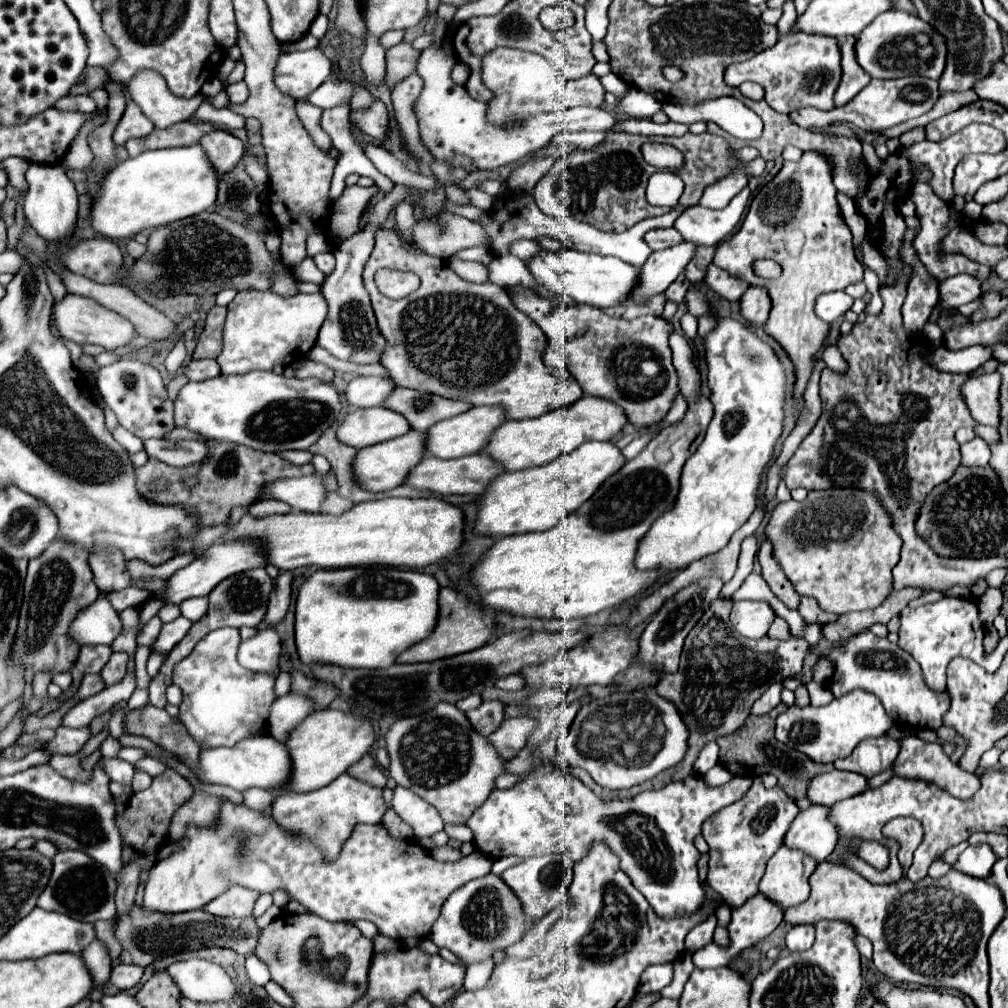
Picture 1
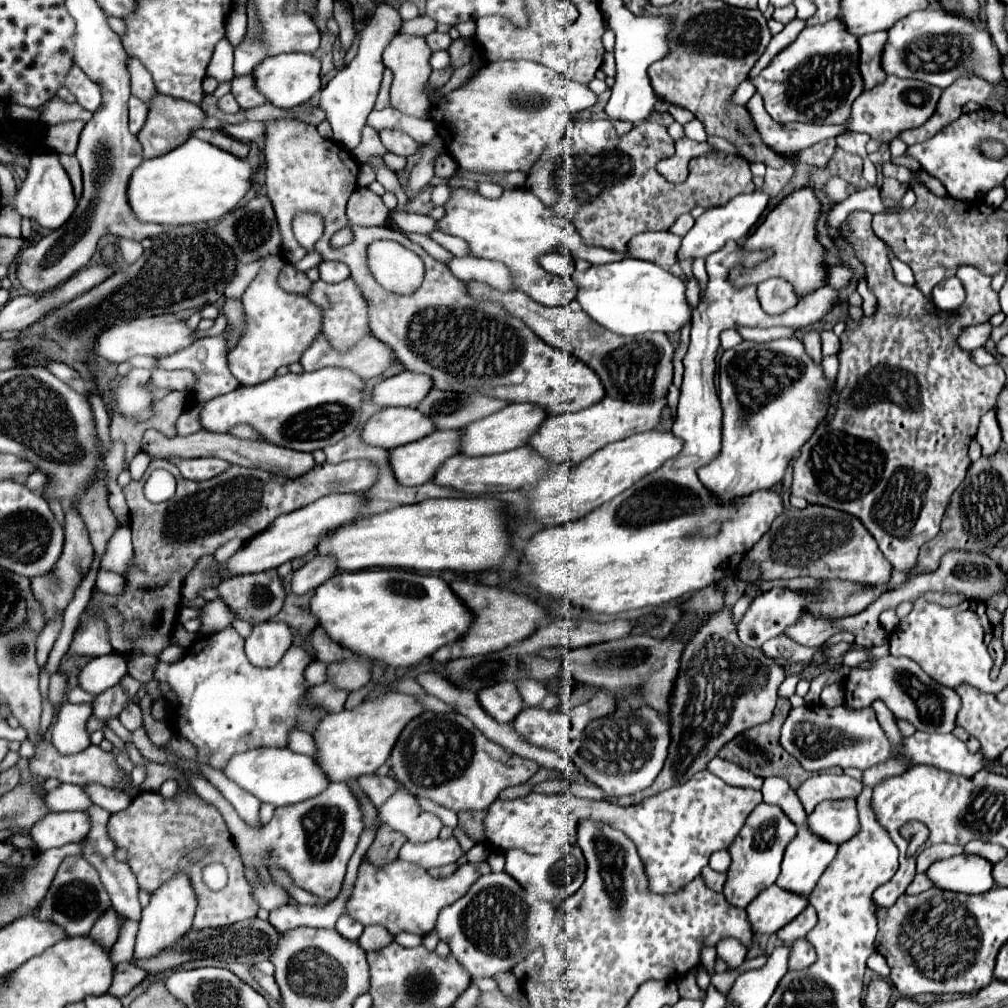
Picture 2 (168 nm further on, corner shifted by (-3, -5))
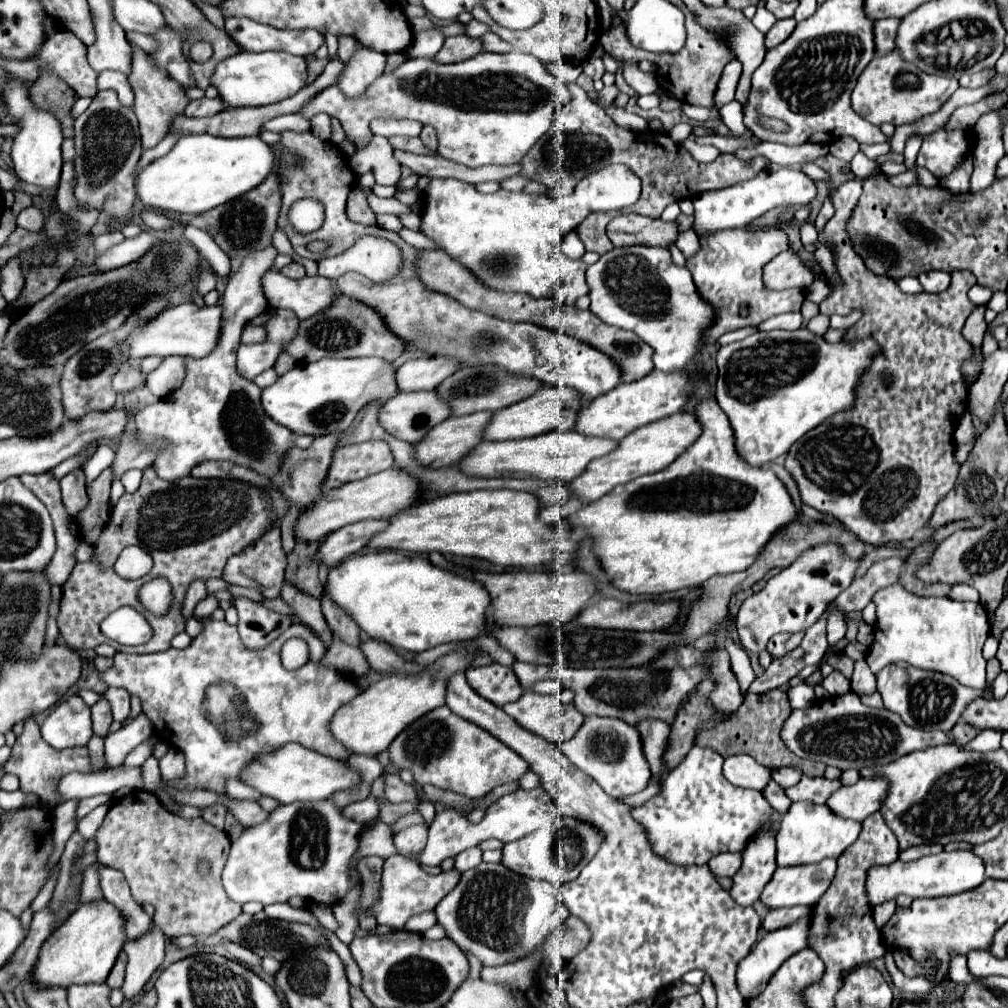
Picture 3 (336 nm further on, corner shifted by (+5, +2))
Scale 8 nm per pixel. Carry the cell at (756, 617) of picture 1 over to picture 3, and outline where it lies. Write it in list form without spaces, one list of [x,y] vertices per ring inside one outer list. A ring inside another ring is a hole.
[[[825,542],[821,546],[805,550],[791,566],[769,578],[761,592],[755,592],[741,604],[741,610],[735,618],[739,644],[747,652],[759,654],[775,634],[805,632],[823,616],[823,612],[827,610],[827,602],[831,602],[833,598],[837,598],[837,594],[851,586],[861,560],[863,558],[853,560],[845,556],[843,546],[835,542]]]

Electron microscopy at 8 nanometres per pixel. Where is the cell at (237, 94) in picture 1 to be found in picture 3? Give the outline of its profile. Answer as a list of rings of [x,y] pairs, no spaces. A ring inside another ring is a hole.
[[[201,98],[201,100],[193,100],[187,104],[185,108],[185,116],[189,118],[203,118],[203,116],[215,116],[219,110],[223,108],[223,100],[221,98]]]

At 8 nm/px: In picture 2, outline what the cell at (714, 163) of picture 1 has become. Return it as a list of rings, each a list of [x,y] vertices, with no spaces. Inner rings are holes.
[[[585,119],[585,121],[575,121],[565,135],[565,139],[557,147],[559,151],[559,167],[555,171],[555,185],[559,189],[559,199],[553,205],[553,211],[557,215],[563,215],[569,219],[577,231],[585,237],[589,245],[601,245],[607,249],[623,251],[627,243],[631,241],[633,235],[645,233],[645,231],[667,231],[679,215],[689,213],[695,205],[701,207],[717,207],[725,205],[731,201],[735,195],[741,193],[751,193],[755,191],[755,185],[751,181],[751,169],[749,161],[731,155],[725,151],[709,151],[701,157],[693,157],[689,161],[689,177],[681,185],[673,185],[665,181],[657,171],[655,163],[661,157],[673,155],[673,139],[669,137],[667,129],[655,121],[643,121],[635,125],[627,135],[619,137],[613,129],[613,123],[609,119]],[[601,199],[601,221],[599,225],[589,225],[589,217],[597,217],[597,205]]]

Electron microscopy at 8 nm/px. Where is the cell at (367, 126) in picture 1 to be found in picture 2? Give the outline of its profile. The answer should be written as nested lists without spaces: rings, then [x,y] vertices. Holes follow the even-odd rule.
[[[383,129],[379,131],[379,137],[381,137],[381,143],[395,155],[403,155],[403,157],[409,157],[417,151],[419,143],[413,141],[407,133],[399,131],[399,129]]]

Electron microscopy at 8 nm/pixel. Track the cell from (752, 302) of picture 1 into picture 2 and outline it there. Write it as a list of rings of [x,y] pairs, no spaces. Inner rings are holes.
[[[779,277],[763,281],[757,293],[759,293],[759,303],[763,311],[769,315],[785,313],[785,309],[791,309],[797,303],[797,295],[793,287],[785,279],[779,279]]]

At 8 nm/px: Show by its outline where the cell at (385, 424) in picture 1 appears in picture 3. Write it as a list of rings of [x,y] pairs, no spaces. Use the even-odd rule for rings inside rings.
[[[419,390],[419,392],[399,392],[395,398],[387,400],[381,410],[379,410],[379,422],[381,426],[393,434],[399,440],[417,444],[421,442],[429,430],[437,424],[441,424],[443,420],[447,420],[449,414],[449,406],[445,406],[445,402],[441,402],[441,398],[437,398],[437,390]]]

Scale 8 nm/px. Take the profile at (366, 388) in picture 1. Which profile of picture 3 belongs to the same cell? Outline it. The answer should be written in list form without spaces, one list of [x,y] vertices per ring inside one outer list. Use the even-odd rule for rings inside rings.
[[[417,358],[397,368],[397,386],[401,392],[435,390],[449,374],[459,370],[453,358]]]

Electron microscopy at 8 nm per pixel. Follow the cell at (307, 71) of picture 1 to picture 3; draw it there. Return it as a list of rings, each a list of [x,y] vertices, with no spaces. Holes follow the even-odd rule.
[[[239,52],[235,56],[221,60],[211,74],[211,86],[215,86],[223,102],[233,108],[265,106],[265,104],[281,102],[297,94],[305,86],[305,80],[307,80],[305,58],[285,52],[257,52],[257,54]]]

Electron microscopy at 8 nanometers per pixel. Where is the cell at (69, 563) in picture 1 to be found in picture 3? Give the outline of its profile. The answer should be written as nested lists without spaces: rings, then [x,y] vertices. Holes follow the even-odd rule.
[[[77,468],[61,478],[61,492],[63,492],[63,504],[69,512],[69,516],[77,516],[89,502],[89,496],[85,492],[83,468]]]

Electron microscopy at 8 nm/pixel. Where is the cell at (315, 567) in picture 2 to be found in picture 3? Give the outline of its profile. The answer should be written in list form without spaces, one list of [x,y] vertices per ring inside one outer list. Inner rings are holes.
[[[361,520],[347,524],[325,538],[325,542],[319,546],[317,560],[329,566],[337,564],[347,556],[363,550],[375,534],[385,530],[385,526],[389,526],[389,520]]]

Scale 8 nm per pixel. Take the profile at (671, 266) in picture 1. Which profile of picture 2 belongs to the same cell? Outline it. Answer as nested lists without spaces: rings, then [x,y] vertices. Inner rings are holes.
[[[753,191],[753,193],[747,193],[747,195],[737,195],[733,197],[733,201],[729,201],[727,205],[721,205],[721,207],[713,207],[709,211],[705,211],[693,225],[693,229],[683,237],[683,243],[681,243],[681,249],[677,251],[677,259],[685,259],[685,257],[691,257],[691,259],[697,259],[697,257],[707,257],[715,251],[719,251],[729,239],[737,241],[741,239],[743,235],[747,235],[747,231],[755,225],[755,221],[759,219],[759,215],[763,213],[765,205],[769,201],[769,195],[765,195],[763,191]]]

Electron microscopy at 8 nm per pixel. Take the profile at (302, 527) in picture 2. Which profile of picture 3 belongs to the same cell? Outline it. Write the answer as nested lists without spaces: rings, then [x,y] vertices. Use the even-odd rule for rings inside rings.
[[[391,466],[389,470],[383,470],[379,474],[349,482],[337,490],[329,490],[329,494],[325,494],[319,502],[315,502],[315,506],[311,506],[305,514],[303,512],[299,514],[299,520],[295,524],[295,538],[321,540],[325,534],[335,532],[337,528],[347,526],[351,522],[397,516],[401,510],[417,502],[417,492],[419,492],[419,482],[399,466]]]

